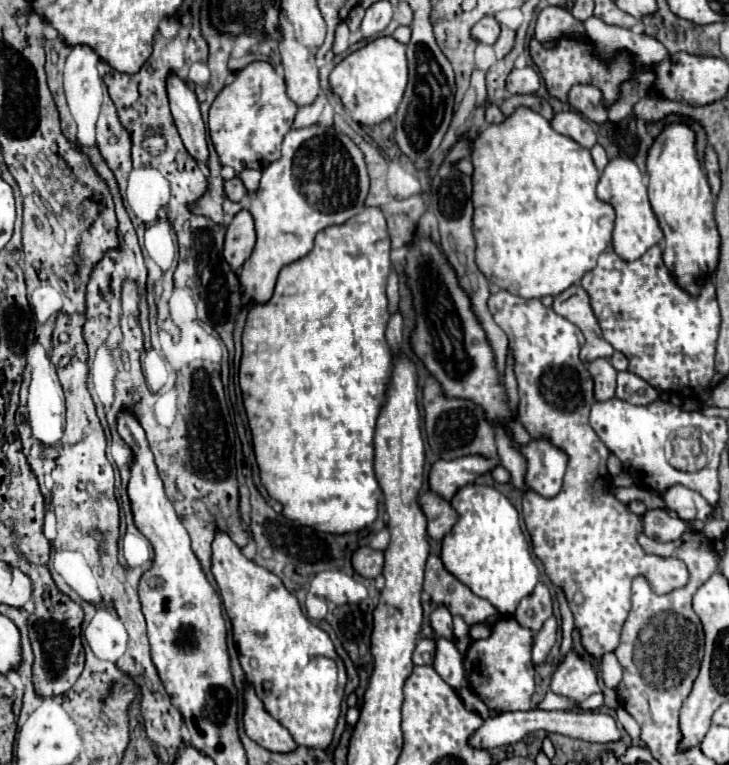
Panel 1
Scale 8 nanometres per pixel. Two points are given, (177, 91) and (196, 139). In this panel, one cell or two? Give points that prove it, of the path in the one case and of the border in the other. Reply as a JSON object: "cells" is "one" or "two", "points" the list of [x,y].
{"cells":"one","points":[[196,128]]}

